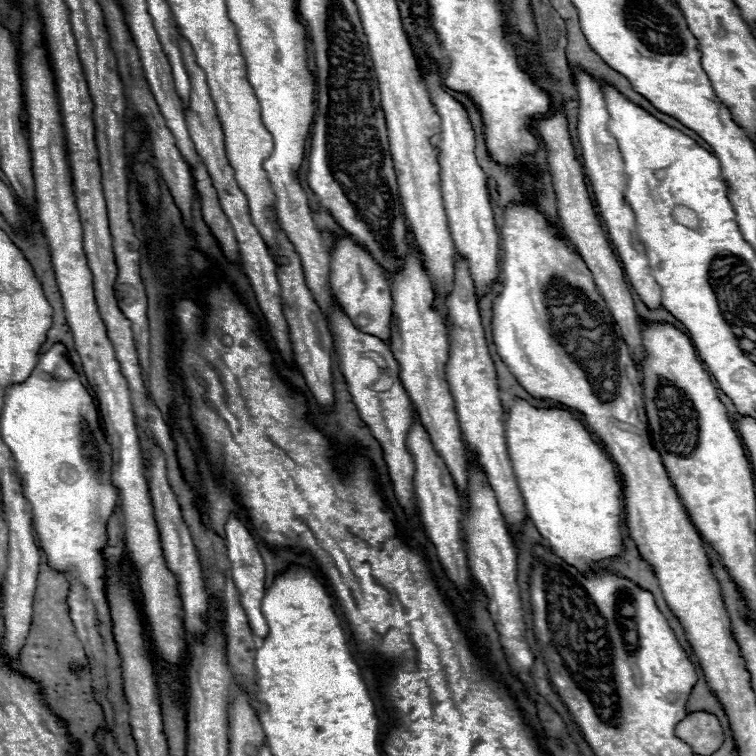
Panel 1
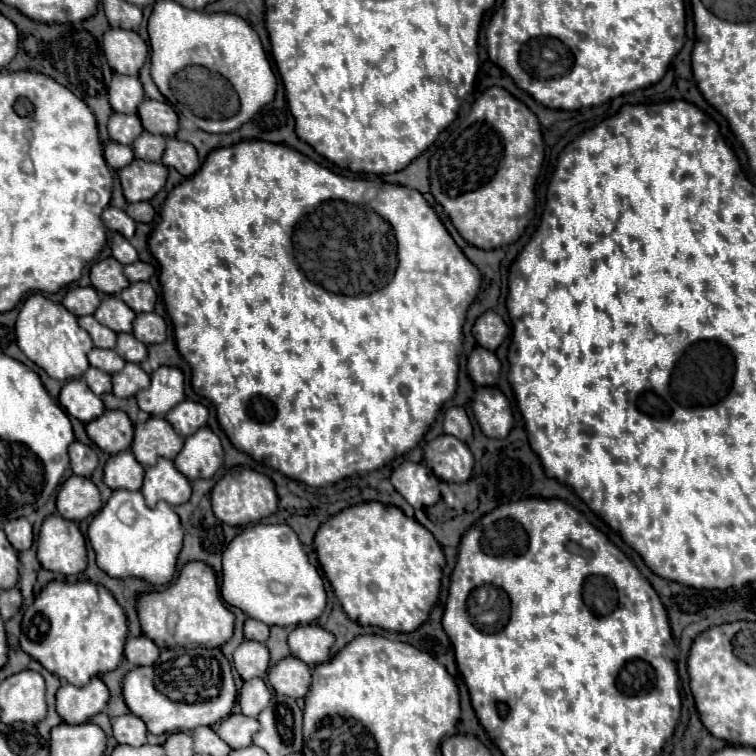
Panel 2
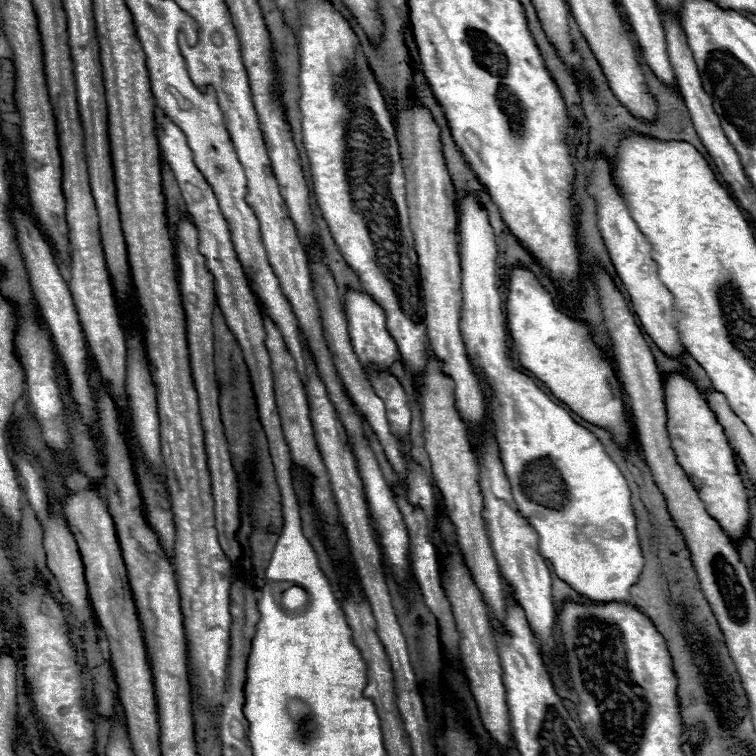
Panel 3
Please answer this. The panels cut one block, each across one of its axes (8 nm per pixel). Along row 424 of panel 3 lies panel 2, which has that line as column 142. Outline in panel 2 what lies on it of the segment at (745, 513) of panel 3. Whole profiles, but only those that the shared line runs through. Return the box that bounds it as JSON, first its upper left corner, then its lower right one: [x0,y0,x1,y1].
[122,648,236,734]

